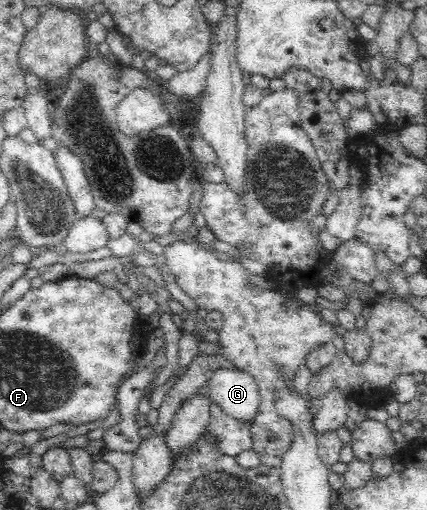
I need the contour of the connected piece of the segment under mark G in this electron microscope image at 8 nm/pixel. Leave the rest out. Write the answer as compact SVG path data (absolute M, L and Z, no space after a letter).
M219 368L209 376L206 386L212 403L237 420L251 420L261 404L258 384L240 368Z

